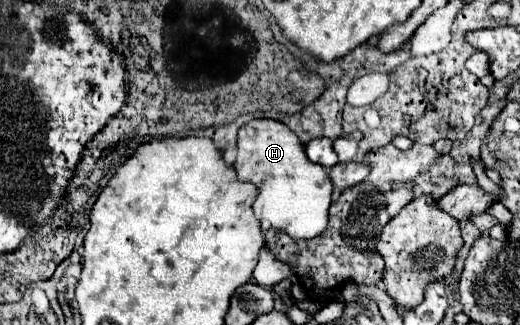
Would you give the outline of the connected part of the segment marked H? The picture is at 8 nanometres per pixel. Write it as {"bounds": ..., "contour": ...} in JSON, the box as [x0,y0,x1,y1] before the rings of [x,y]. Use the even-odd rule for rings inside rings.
{"bounds":[234,120,332,240],"contour":[[[250,120],[238,132],[238,154],[234,162],[242,182],[258,188],[252,210],[264,228],[286,232],[294,240],[312,240],[328,224],[328,208],[332,204],[332,182],[324,166],[306,158],[304,146],[294,132],[278,120]]]}

